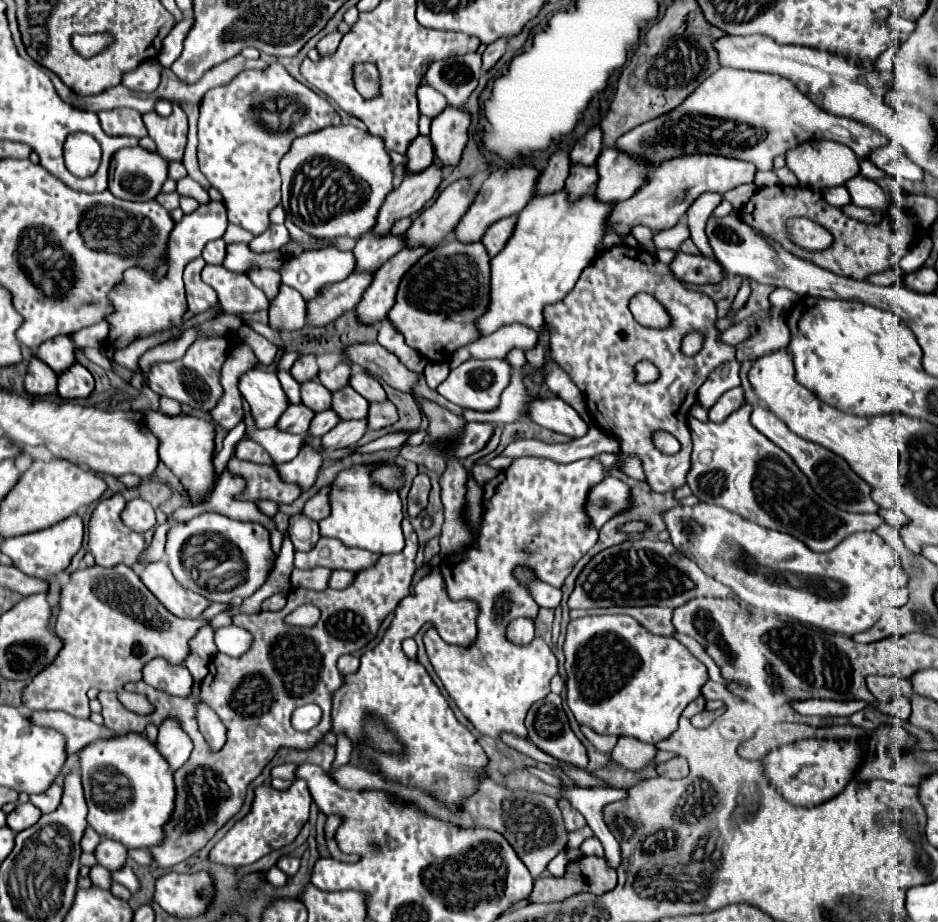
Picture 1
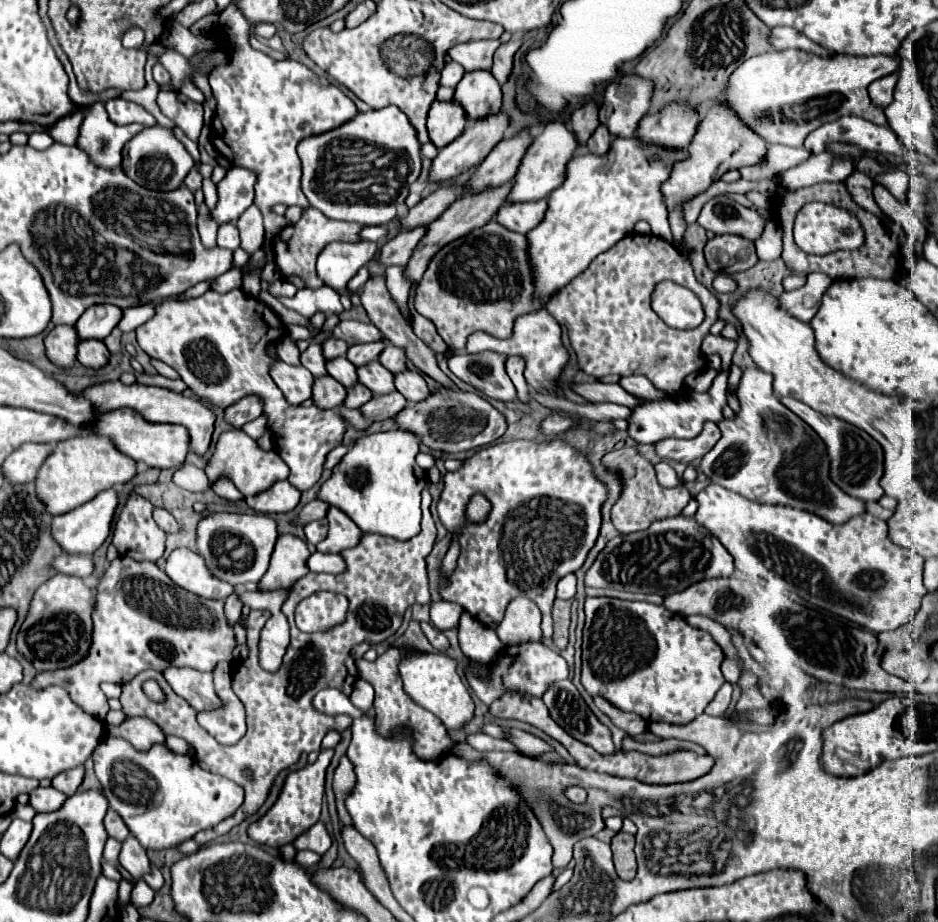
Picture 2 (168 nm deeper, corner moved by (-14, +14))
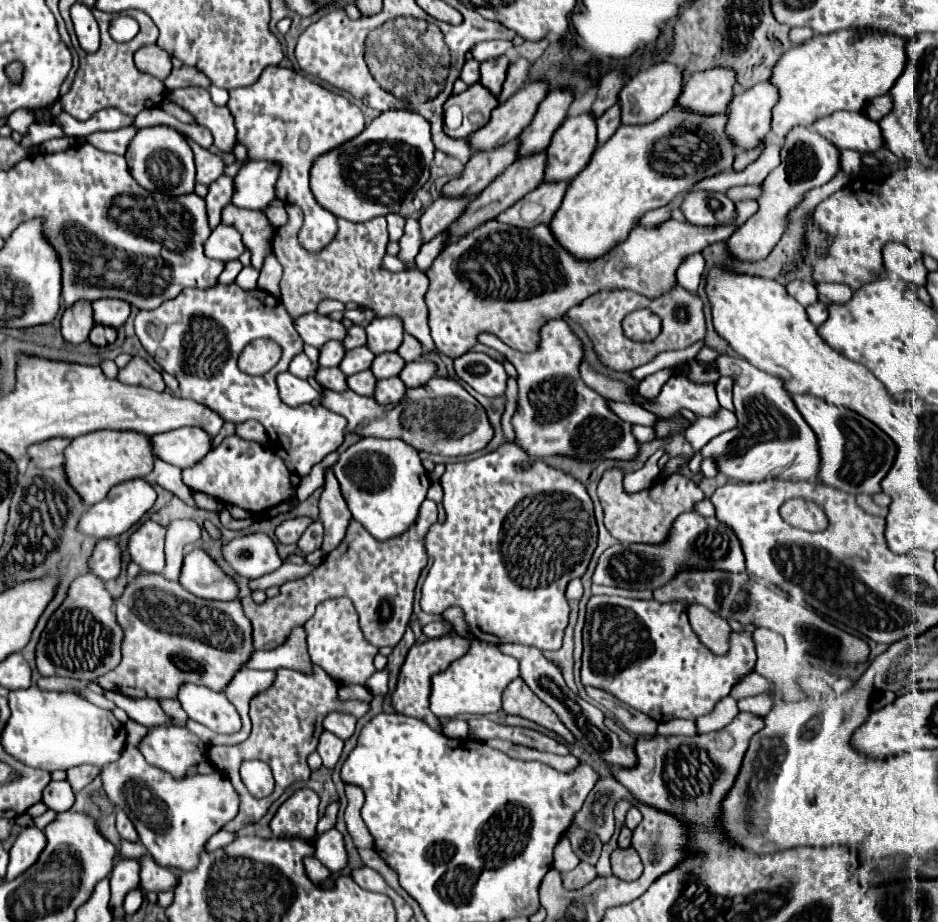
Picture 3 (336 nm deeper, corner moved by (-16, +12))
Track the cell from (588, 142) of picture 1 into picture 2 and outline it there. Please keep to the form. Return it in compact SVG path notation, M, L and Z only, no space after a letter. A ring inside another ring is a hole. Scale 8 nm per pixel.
M624 74L606 88L600 122L606 124L614 136L632 138L650 108L652 94L652 80L644 80L638 74Z

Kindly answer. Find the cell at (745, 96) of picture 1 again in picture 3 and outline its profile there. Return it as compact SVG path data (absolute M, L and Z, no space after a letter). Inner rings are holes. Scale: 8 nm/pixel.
M840 30L786 50L772 66L770 76L770 82L780 90L780 102L772 108L772 132L784 138L792 126L812 126L816 118L836 110L860 112L874 96L886 94L904 72L906 42L898 36L874 36L870 30Z

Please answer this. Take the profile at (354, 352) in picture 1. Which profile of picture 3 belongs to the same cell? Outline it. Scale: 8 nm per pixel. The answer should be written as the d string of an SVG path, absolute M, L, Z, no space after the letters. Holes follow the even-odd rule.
M308 312L300 318L294 318L294 328L306 344L316 348L322 348L330 340L342 340L344 334L348 334L348 328L342 322L330 320L316 312Z

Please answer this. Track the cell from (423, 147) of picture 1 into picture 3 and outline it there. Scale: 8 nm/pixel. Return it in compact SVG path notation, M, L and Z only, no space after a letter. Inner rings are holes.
M472 84L466 92L450 96L444 106L450 106L450 104L456 104L456 106L462 108L464 120L462 120L460 128L444 130L444 132L448 132L450 138L466 138L468 134L482 128L488 122L490 112L496 108L498 100L484 86Z

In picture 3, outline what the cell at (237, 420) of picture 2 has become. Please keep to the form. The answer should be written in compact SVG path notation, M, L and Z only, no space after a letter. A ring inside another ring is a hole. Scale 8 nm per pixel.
M256 420L236 424L236 434L244 440L254 440L254 442L260 442L260 444L264 444L268 440L264 426L260 426L260 422L256 422Z

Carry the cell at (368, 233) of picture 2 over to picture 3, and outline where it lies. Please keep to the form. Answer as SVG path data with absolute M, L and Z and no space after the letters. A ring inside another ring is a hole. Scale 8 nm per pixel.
M388 214L388 234L390 234L390 240L398 242L402 238L402 230L404 230L404 218L400 214Z

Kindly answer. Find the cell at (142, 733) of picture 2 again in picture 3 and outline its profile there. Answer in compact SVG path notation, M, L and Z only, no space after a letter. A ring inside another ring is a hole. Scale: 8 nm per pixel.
M170 724L148 728L138 748L148 764L168 770L174 778L182 778L192 766L206 760L208 746L188 728Z

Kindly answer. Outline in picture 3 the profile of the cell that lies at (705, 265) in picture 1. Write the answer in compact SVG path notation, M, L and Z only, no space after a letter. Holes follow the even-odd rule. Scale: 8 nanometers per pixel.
M804 126L790 130L782 142L782 164L774 168L772 174L764 180L764 196L758 200L760 210L742 226L738 226L738 230L726 240L728 254L742 262L760 262L760 258L766 258L786 228L788 210L792 210L810 188L826 184L838 172L838 154L840 152L836 146L832 146L820 134Z

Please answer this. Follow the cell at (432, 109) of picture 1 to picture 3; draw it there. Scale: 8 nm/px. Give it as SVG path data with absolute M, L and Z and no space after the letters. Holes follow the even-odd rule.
M468 56L468 60L464 62L464 66L462 66L462 70L460 70L460 80L466 82L468 86L472 86L472 84L478 80L478 66L480 66L480 64Z

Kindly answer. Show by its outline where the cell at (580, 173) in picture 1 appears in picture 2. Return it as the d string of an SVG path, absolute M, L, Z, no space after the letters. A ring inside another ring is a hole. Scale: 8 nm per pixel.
M600 124L596 128L596 132L590 136L590 140L586 142L586 148L598 156L606 154L608 148L610 148L610 140L612 140L612 134L608 132L608 128L604 124Z

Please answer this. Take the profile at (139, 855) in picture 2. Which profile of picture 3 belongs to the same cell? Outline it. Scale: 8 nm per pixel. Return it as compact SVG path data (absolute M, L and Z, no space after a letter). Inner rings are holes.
M148 854L138 858L140 862L140 886L146 892L162 892L176 886L176 878L160 864L156 864Z

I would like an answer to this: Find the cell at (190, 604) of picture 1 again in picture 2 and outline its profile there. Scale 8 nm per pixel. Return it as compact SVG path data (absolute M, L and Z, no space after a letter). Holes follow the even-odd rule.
M178 548L168 556L166 574L184 590L204 598L226 598L230 592L234 592L234 586L218 580L206 568L204 558L190 548Z

